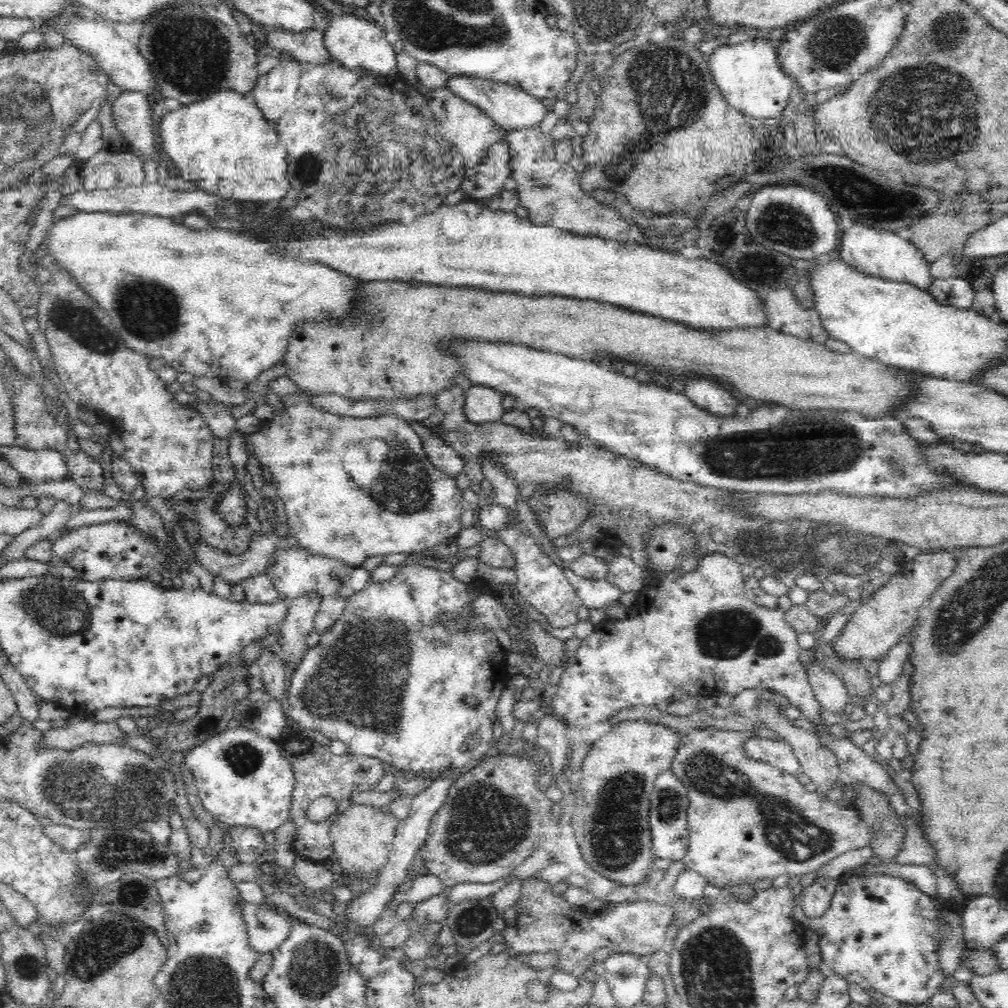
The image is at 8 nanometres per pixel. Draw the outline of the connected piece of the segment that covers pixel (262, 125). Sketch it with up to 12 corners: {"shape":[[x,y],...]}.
{"shape":[[224,89],[159,124],[184,180],[233,201],[288,196],[288,149],[253,91]]}

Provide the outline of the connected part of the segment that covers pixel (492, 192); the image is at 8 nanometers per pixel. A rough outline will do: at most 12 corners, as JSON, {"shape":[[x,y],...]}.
{"shape":[[501,140],[466,168],[460,190],[471,200],[509,186],[509,148]]}

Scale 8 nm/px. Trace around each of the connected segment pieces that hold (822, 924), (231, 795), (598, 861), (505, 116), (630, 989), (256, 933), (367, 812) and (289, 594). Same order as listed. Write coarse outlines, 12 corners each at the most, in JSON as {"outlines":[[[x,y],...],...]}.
{"outlines":[[[848,874],[811,919],[823,968],[928,1002],[939,895]],[[242,727],[190,748],[219,824],[275,832],[291,818],[282,744]],[[614,720],[581,767],[572,827],[589,868],[640,887],[656,778],[682,734]],[[453,75],[447,85],[505,133],[539,128],[550,113],[512,84]],[[610,953],[604,978],[620,1007],[642,1001],[649,956]],[[245,900],[250,945],[272,953],[292,934],[296,917]],[[352,803],[331,827],[346,875],[387,864],[400,820]],[[276,547],[265,575],[279,598],[347,599],[363,589],[370,571]]]}

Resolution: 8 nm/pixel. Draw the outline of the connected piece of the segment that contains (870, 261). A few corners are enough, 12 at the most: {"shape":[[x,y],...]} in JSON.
{"shape":[[856,223],[840,260],[868,276],[934,282],[922,249],[894,232]]}

